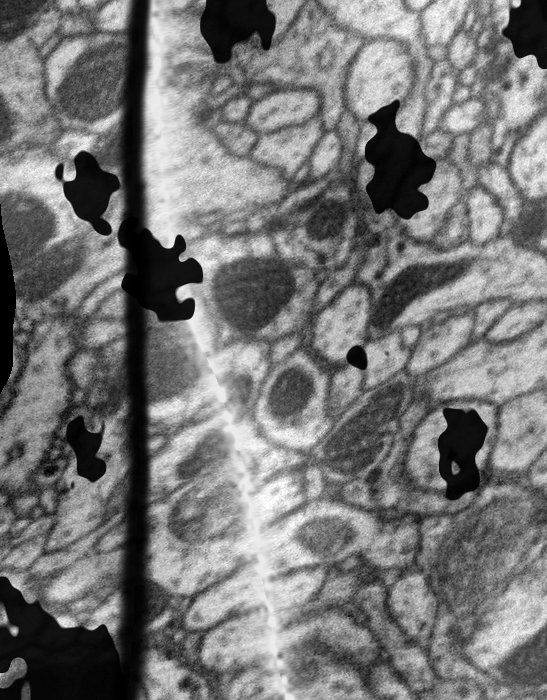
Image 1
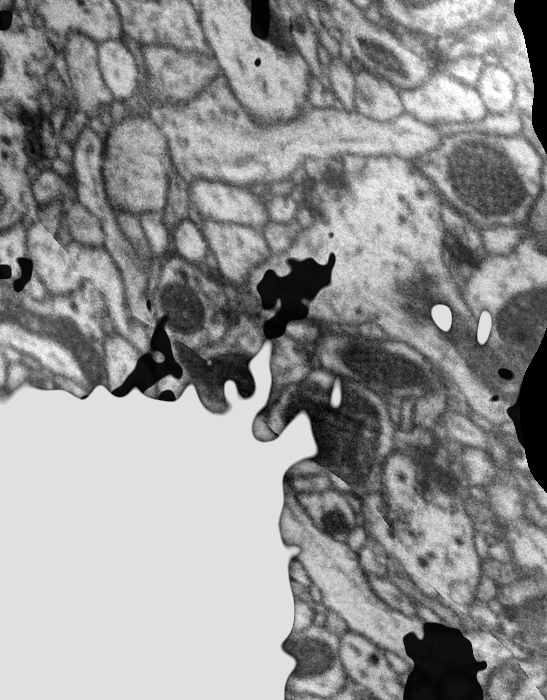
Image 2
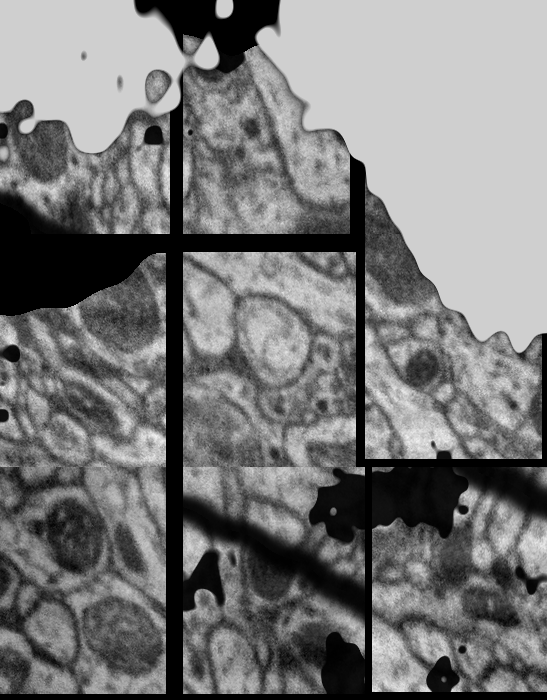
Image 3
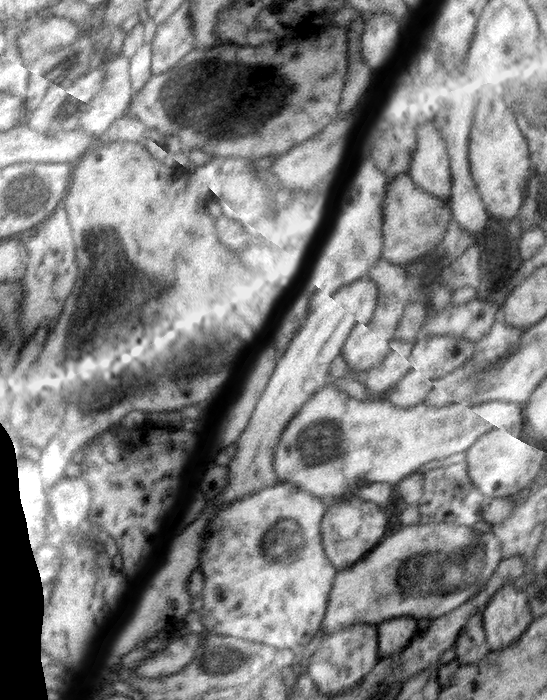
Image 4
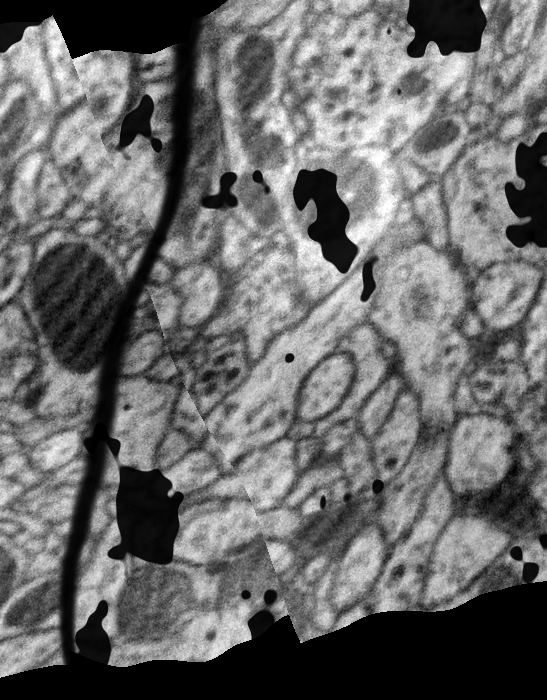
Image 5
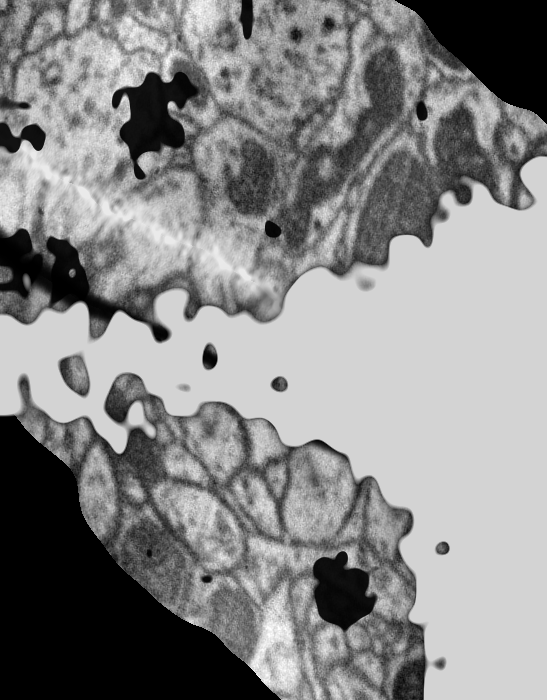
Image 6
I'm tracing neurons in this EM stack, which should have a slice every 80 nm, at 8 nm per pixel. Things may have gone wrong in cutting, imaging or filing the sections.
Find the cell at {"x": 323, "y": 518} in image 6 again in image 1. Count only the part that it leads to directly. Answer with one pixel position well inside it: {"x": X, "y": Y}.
{"x": 380, "y": 82}

